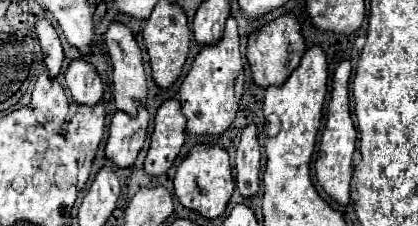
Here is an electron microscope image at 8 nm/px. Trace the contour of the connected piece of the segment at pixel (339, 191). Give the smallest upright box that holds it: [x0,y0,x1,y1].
[316,60,356,206]

